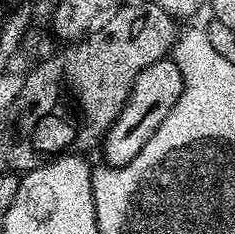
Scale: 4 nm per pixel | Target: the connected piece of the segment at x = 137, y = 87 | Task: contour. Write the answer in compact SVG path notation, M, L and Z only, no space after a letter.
M172 57L159 60L155 64L151 64L151 68L145 68L143 72L139 72L123 112L117 114L115 124L111 124L111 128L105 134L104 161L114 167L126 166L131 160L135 160L135 156L139 156L143 144L147 144L147 140L151 140L151 136L159 128L159 124L163 124L163 120L171 112L171 108L175 108L182 92L183 76L177 65L173 63Z

